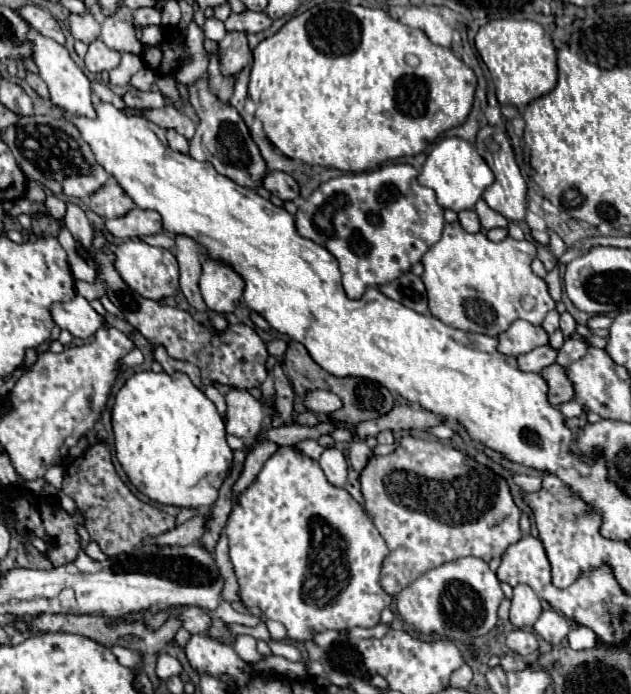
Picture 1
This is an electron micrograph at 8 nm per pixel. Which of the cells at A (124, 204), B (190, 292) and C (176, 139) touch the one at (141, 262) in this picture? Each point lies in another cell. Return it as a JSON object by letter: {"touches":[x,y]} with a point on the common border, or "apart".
{"A":"apart","B":{"touches":[179,271]},"C":"apart"}

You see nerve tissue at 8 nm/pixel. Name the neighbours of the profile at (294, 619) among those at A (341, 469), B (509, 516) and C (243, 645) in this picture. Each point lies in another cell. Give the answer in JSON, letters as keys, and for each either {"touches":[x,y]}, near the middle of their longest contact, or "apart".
{"A":{"touches":[327,478]},"B":{"touches":[384,559]},"C":"apart"}

